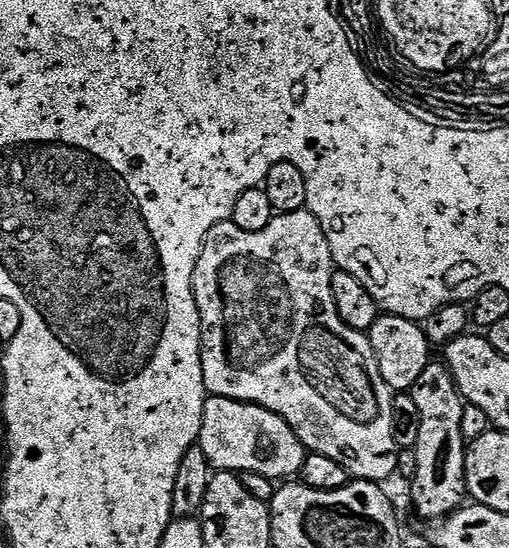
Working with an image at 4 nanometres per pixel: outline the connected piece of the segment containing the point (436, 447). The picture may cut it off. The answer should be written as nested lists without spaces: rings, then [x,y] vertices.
[[[429,363],[421,371],[421,379],[410,389],[413,402],[420,412],[420,435],[414,451],[417,457],[416,475],[410,482],[409,501],[423,517],[442,519],[455,512],[468,496],[465,479],[465,442],[461,435],[461,415],[465,404],[446,364]]]

